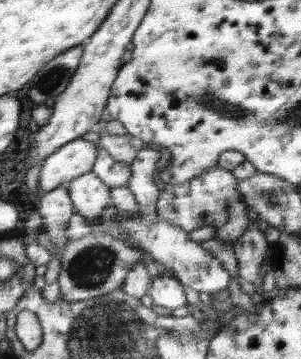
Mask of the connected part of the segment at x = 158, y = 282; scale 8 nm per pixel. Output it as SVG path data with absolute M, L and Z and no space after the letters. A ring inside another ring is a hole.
M169 272L160 274L151 286L151 300L156 306L166 309L178 309L188 304L185 286Z

